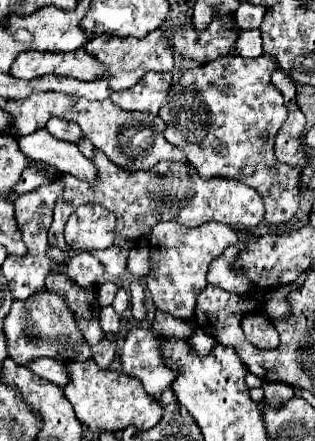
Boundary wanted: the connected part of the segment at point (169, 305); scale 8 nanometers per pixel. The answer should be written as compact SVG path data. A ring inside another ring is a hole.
M157 223L149 237L149 265L147 287L153 297L153 305L159 311L171 313L177 319L191 319L195 311L197 295L207 285L209 263L219 257L229 245L237 243L237 231L223 223L199 225L195 229L185 229L177 223Z

